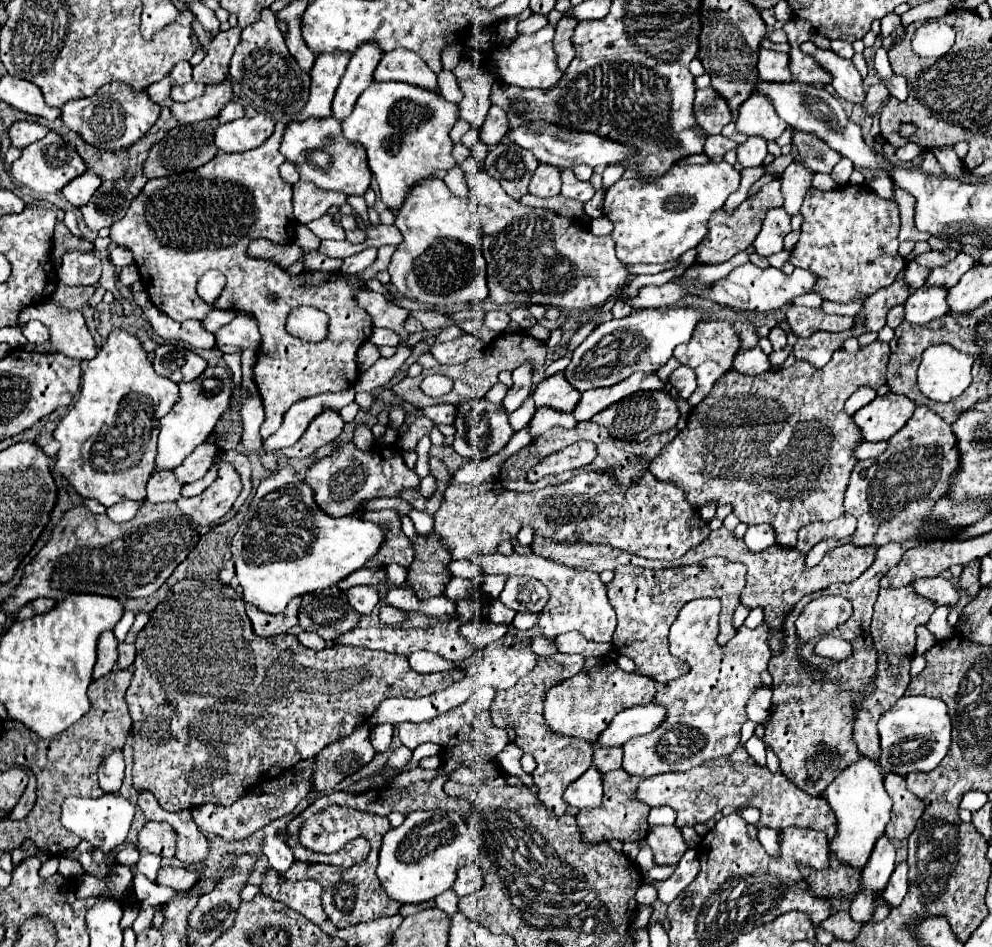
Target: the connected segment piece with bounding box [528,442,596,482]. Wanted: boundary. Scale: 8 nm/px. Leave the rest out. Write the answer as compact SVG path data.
M576 442L560 452L546 456L528 472L528 482L536 482L548 474L560 474L566 470L578 470L588 466L596 458L596 446L592 442Z

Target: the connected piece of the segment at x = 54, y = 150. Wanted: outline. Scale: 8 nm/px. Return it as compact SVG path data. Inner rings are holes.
M48 132L42 140L32 142L30 146L26 146L22 150L20 158L16 162L12 162L10 172L12 172L12 178L16 182L20 182L22 186L26 186L38 194L52 194L52 192L60 192L72 178L84 174L86 164L82 162L78 152L68 142L64 142L54 132Z

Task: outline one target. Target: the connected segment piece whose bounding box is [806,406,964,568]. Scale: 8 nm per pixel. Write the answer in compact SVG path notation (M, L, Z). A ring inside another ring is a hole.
M918 406L910 422L906 422L904 428L888 440L888 450L884 454L872 460L860 460L852 470L844 498L844 510L858 520L856 532L840 542L829 538L814 546L806 554L806 566L808 568L816 566L828 550L838 548L842 544L880 548L890 542L906 544L924 538L950 540L950 542L958 540L964 526L950 528L930 518L936 502L948 494L952 478L958 470L960 470L960 450L950 424L946 424L928 406ZM932 530L936 530L934 538L930 536Z

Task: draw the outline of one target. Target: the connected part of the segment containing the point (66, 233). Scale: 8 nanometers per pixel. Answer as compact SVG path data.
M56 222L56 230L54 230L54 252L52 252L52 260L54 266L60 268L60 256L64 256L70 250L92 250L92 242L78 238L74 234L70 234L70 230L66 228L64 222Z

